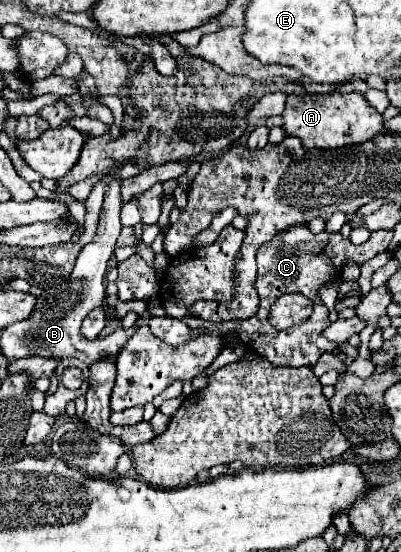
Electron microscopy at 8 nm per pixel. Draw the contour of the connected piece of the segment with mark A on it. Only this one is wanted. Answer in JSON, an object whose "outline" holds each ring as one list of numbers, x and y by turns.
{"outline":[[358,92,354,94,323,94,315,96,300,97,295,94,288,95,286,102,286,110,282,113,283,128,286,136,298,136,304,144,306,150,310,148,320,148,320,150,334,150,334,148,344,148,344,146,352,146,352,144,360,144,360,142,368,142,372,140,376,134,384,132,384,120,382,114,378,114,364,96,360,96]]}

